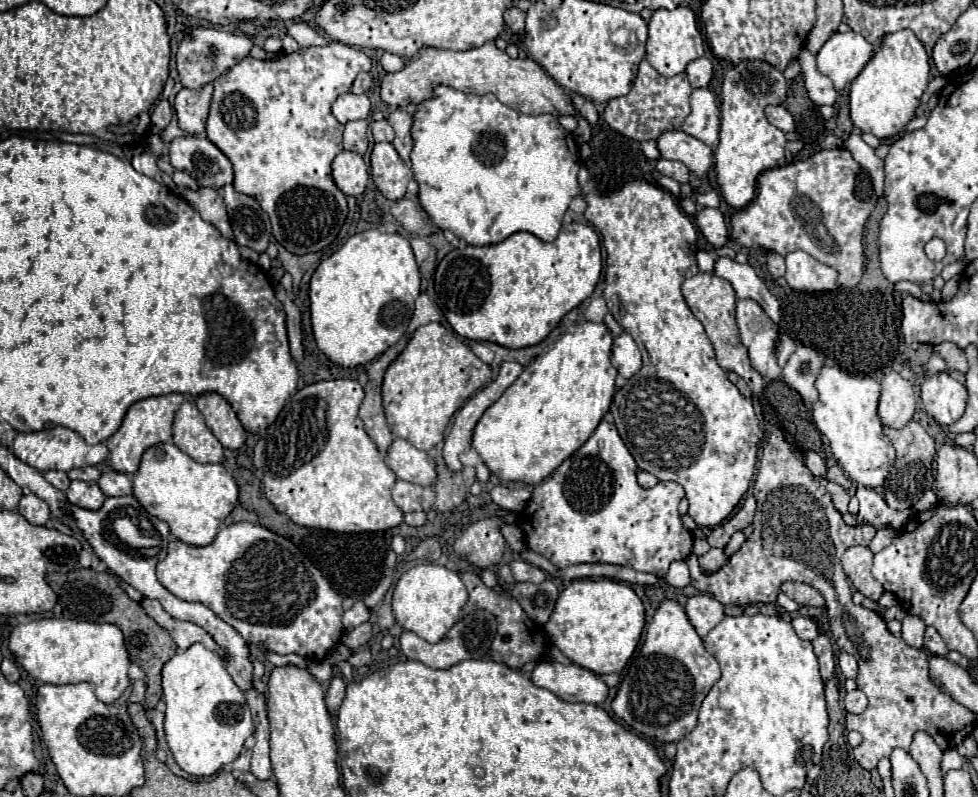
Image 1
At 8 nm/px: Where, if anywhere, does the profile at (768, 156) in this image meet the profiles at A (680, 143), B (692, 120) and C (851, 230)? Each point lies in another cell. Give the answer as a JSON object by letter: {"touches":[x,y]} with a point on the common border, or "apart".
{"A":{"touches":[713,158]},"B":{"touches":[719,123]},"C":{"touches":[757,185]}}

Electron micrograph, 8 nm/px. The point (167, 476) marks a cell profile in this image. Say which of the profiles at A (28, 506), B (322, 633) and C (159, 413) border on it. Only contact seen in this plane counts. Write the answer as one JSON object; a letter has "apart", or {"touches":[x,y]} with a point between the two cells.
{"A":"apart","B":{"touches":[198,545]},"C":{"touches":[145,450]}}

